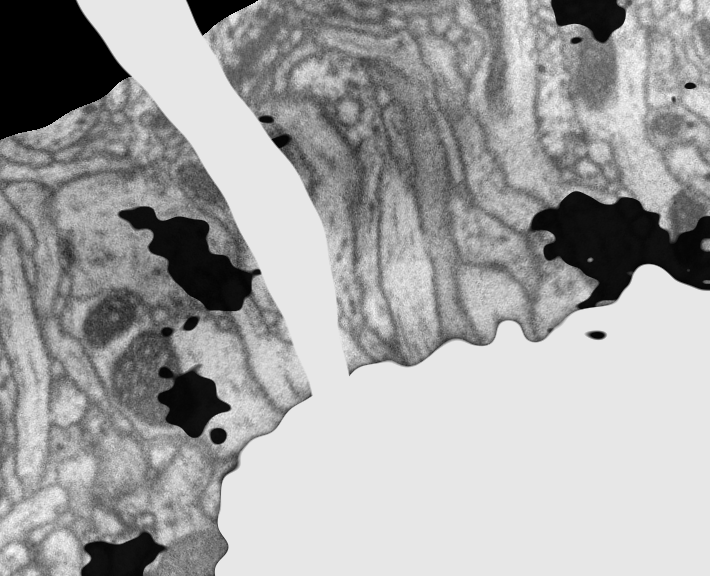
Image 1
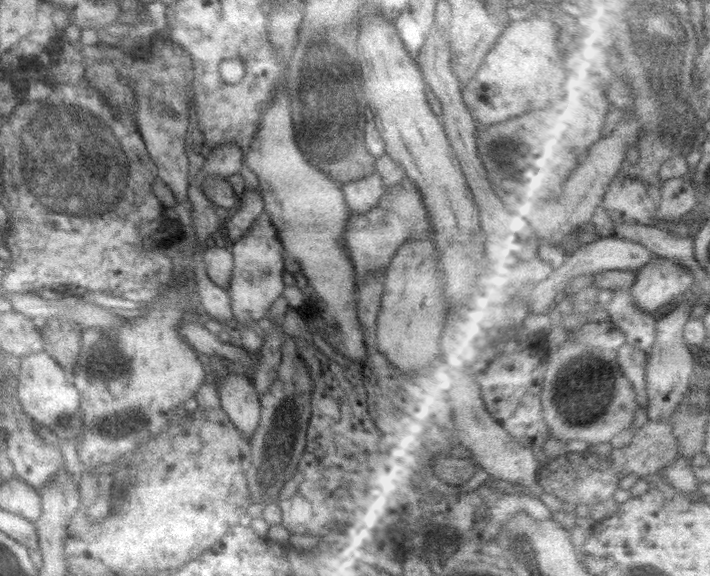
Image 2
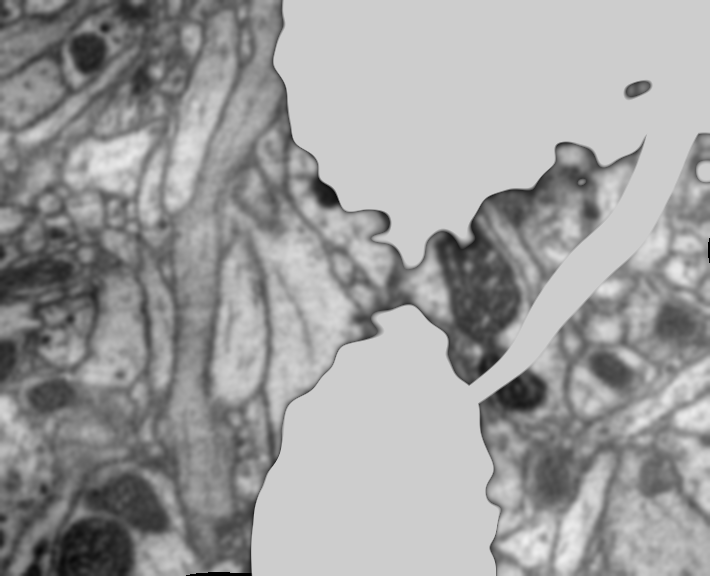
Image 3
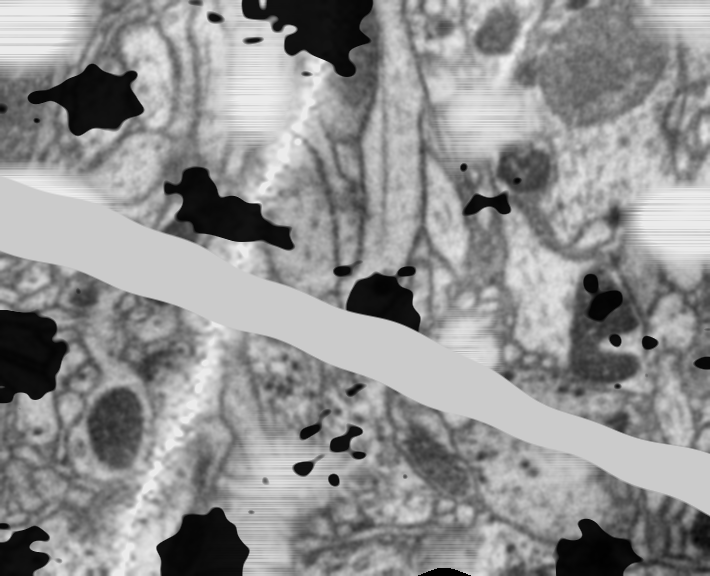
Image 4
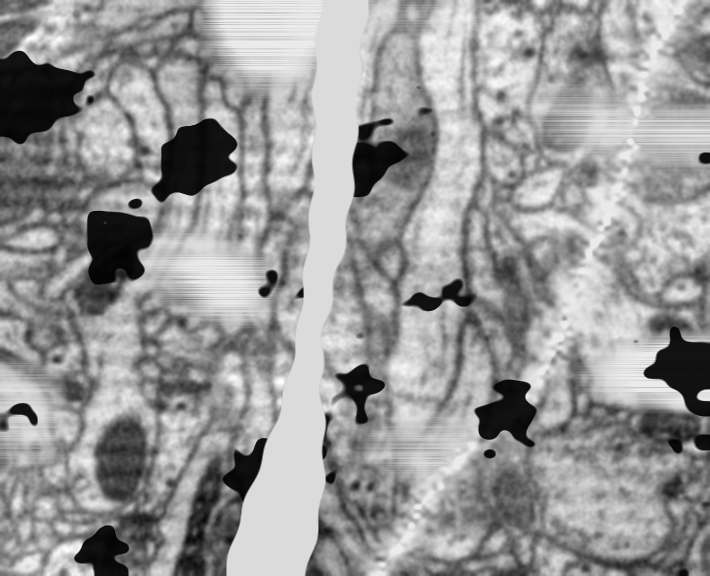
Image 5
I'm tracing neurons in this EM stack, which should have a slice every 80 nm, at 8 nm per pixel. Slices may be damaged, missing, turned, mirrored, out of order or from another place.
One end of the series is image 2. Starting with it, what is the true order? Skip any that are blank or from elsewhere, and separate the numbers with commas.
2, 4, 5, 1, 3

